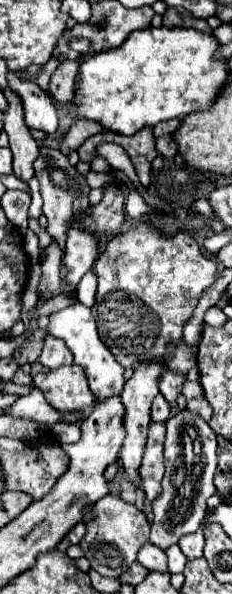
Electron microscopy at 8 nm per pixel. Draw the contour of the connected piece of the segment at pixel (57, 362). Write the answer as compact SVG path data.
M48 335L44 339L40 363L48 369L56 369L56 367L62 367L62 365L72 365L72 353L62 339L56 339L56 337Z

